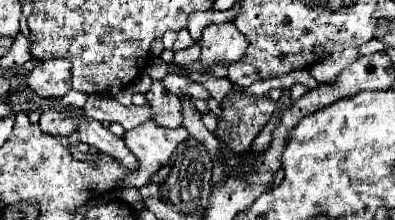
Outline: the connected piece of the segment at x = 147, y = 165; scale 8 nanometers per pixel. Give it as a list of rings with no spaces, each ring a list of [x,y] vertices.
[[[147,120],[139,124],[133,130],[127,130],[123,140],[127,148],[137,156],[141,162],[141,170],[137,174],[125,174],[119,182],[115,192],[121,192],[123,188],[141,188],[149,178],[165,166],[165,162],[171,158],[173,150],[189,138],[189,132],[185,128],[161,128],[153,120]]]

